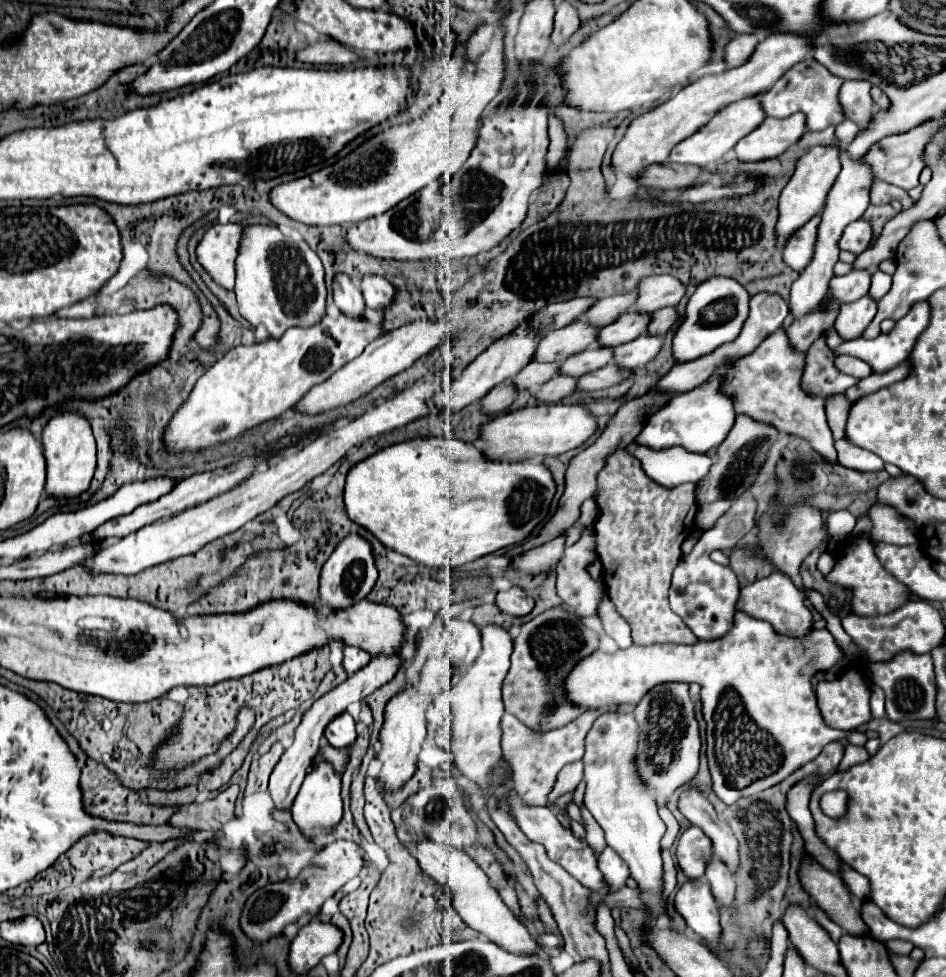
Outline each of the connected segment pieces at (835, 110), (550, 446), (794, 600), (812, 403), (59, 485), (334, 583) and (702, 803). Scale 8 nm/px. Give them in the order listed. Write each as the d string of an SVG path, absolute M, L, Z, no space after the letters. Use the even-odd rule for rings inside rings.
M807 56L805 60L801 60L793 68L789 68L773 84L773 88L761 96L761 102L763 102L767 116L785 118L785 116L791 116L801 110L807 116L807 130L823 130L831 124L837 126L839 122L845 120L839 100L837 100L837 92L839 92L841 84L843 84L843 80L839 76L831 76L831 72L825 66L817 64L811 56Z
M539 404L509 414L499 414L481 430L485 454L493 460L519 462L535 456L559 456L583 446L597 430L597 416L585 404Z
M775 570L773 574L769 574L767 578L761 578L745 588L741 588L741 596L739 596L739 608L743 612L747 612L749 616L757 618L757 620L765 620L769 624L775 626L777 634L783 634L787 638L795 638L795 640L803 640L805 636L811 634L813 630L813 612L809 610L807 598L803 596L803 592L793 584L793 580Z
M779 328L777 332L767 336L757 350L737 360L737 368L733 368L735 384L733 388L729 388L729 392L737 396L737 414L747 414L761 422L769 422L775 428L779 428L779 432L787 432L807 440L825 464L835 466L837 452L825 420L825 400L809 396L801 388L803 370L805 370L805 352L797 352L789 344L785 328Z
M63 412L53 416L43 428L43 448L47 460L47 494L55 498L71 498L89 488L95 472L95 438L85 416L77 412Z
M351 532L341 540L341 544L333 550L331 558L323 566L321 588L319 588L321 600L329 608L345 608L349 604L355 604L357 600L363 600L371 592L375 580L377 580L377 568L371 544L361 534Z
M689 790L681 794L679 810L693 826L699 826L711 838L713 852L721 858L721 862L725 862L729 870L737 872L741 866L737 838L733 836L727 822L721 820L721 816L713 810L711 802L701 792Z

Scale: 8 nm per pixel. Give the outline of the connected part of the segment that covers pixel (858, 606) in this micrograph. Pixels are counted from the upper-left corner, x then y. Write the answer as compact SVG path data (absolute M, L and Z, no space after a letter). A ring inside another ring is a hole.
M855 536L849 538L849 548L845 548L837 556L837 564L833 572L827 576L827 580L837 582L853 592L853 600L851 600L853 614L859 614L859 616L875 616L875 614L891 612L893 608L899 608L901 604L905 604L909 596L909 590L905 590L900 582L881 568L877 556L873 556L871 540L857 540Z

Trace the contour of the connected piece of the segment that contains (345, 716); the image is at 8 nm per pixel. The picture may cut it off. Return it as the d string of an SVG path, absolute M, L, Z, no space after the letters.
M343 712L341 716L335 716L325 728L325 738L335 748L351 746L355 742L355 738L357 738L353 716L349 712Z

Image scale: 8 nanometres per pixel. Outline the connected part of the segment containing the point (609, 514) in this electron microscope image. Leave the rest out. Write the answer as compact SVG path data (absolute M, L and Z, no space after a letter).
M617 450L609 456L605 468L597 474L597 506L599 506L599 518L595 522L595 538L597 538L597 554L603 562L603 582L607 596L615 604L617 614L631 626L633 642L635 644L693 644L697 638L685 624L681 624L681 618L673 614L667 600L667 590L671 584L671 574L675 566L681 560L681 544L683 540L693 532L693 522L697 514L695 504L695 484L681 484L677 488L663 488L657 482L649 480L645 472L641 472L641 464L633 460L625 450Z

